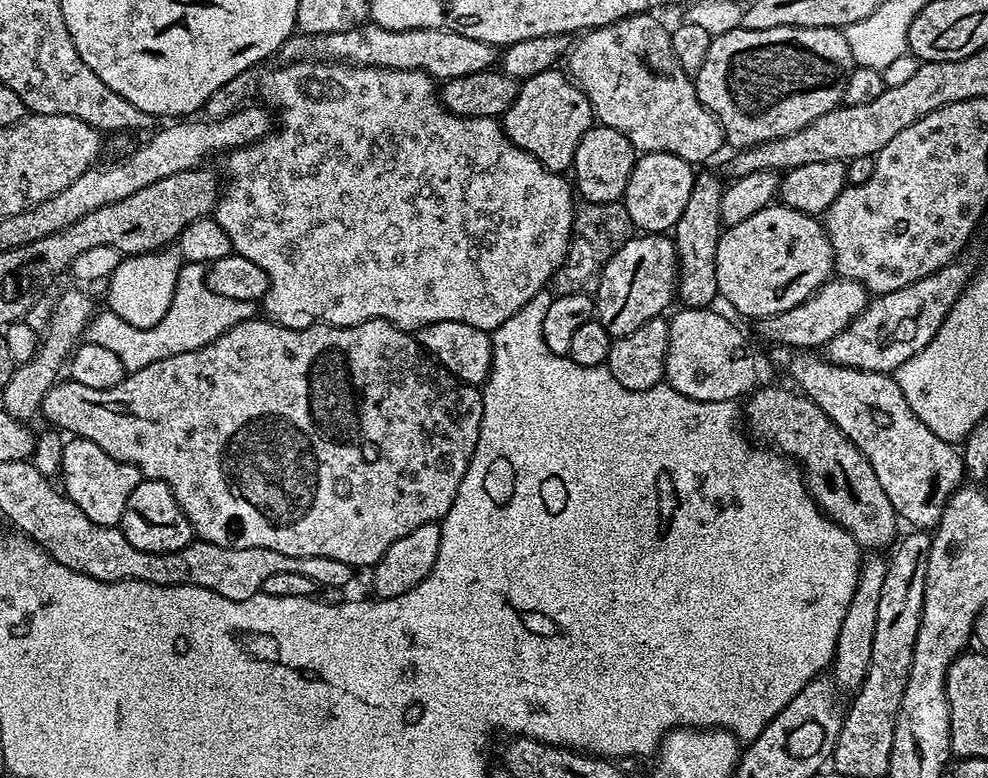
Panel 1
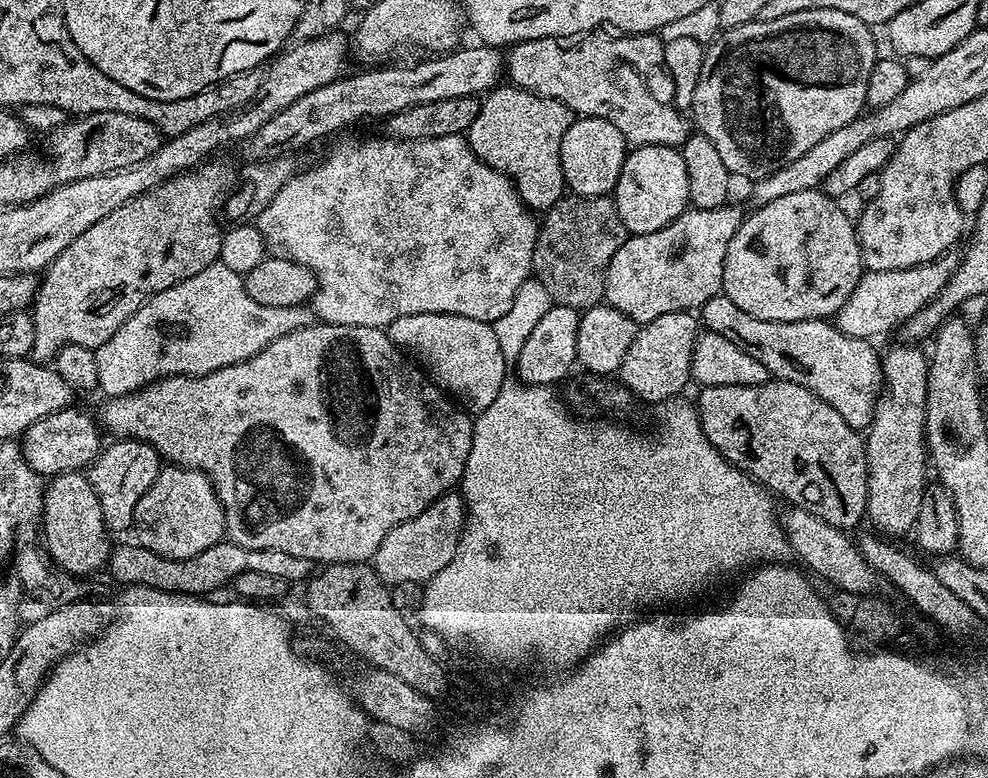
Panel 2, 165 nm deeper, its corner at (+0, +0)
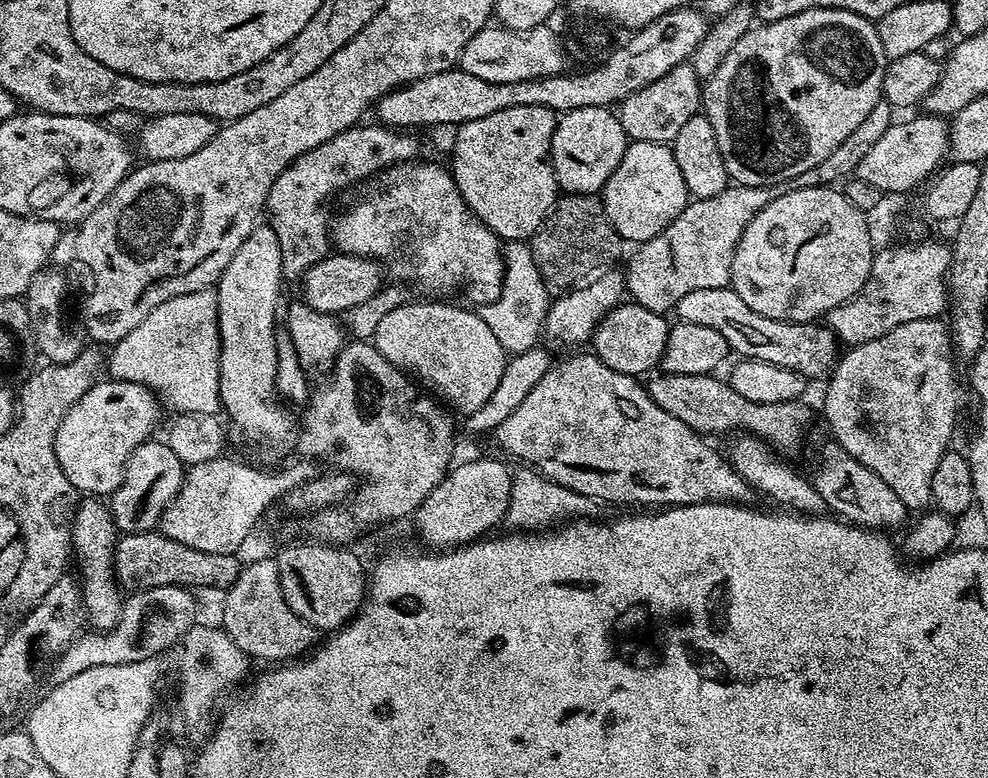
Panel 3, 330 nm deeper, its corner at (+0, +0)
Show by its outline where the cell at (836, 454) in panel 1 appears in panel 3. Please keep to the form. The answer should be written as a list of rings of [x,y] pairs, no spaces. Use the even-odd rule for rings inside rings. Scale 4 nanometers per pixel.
[[[661,371],[660,376],[653,375],[652,381],[647,381],[646,387],[650,398],[666,410],[666,414],[674,414],[674,418],[686,422],[695,432],[712,438],[715,432],[736,434],[743,430],[749,436],[756,436],[763,440],[769,448],[777,453],[792,452],[800,444],[804,436],[804,427],[808,424],[808,408],[800,400],[790,402],[750,402],[742,398],[719,375],[709,374],[670,374]]]

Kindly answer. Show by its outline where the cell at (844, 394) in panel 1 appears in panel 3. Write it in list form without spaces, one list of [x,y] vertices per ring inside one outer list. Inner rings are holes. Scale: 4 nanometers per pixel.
[[[731,286],[694,290],[686,294],[674,309],[674,316],[680,322],[694,322],[694,326],[707,326],[718,330],[726,338],[729,349],[737,357],[770,362],[774,366],[792,368],[799,376],[809,381],[827,377],[835,368],[838,359],[838,341],[831,328],[820,322],[792,324],[788,320],[775,320],[750,310]]]

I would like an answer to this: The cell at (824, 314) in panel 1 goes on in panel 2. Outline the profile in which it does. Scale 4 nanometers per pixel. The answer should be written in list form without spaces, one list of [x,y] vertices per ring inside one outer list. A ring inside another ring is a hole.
[[[953,250],[922,266],[910,266],[906,270],[865,271],[858,286],[854,286],[854,294],[850,294],[850,298],[846,298],[846,302],[837,310],[834,317],[836,327],[842,330],[842,334],[850,334],[850,338],[871,341],[887,332],[895,333],[901,324],[925,308],[940,293],[942,286],[946,286],[946,282],[950,282],[960,258],[961,253]]]

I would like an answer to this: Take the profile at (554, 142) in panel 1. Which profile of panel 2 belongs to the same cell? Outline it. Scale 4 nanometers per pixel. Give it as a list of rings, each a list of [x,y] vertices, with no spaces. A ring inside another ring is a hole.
[[[497,86],[480,100],[478,118],[470,122],[466,133],[468,145],[476,157],[486,166],[504,172],[512,179],[516,189],[524,197],[527,208],[543,214],[554,207],[566,195],[566,185],[562,174],[562,137],[570,130],[574,119],[573,112],[562,102],[549,96],[539,96],[515,86]]]

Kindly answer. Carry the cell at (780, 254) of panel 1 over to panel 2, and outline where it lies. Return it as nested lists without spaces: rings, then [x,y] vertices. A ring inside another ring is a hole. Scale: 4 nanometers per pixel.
[[[820,188],[814,190],[802,190],[799,194],[786,194],[783,198],[777,198],[775,202],[761,204],[755,209],[756,213],[745,215],[743,224],[734,234],[730,242],[730,250],[726,250],[726,262],[724,263],[724,291],[723,295],[734,302],[734,306],[746,310],[746,314],[754,314],[754,318],[763,320],[777,320],[778,322],[798,322],[799,320],[822,320],[835,317],[837,310],[854,294],[854,286],[858,286],[860,277],[864,275],[864,253],[860,251],[860,240],[856,237],[856,224],[839,208],[837,201],[827,196]]]

